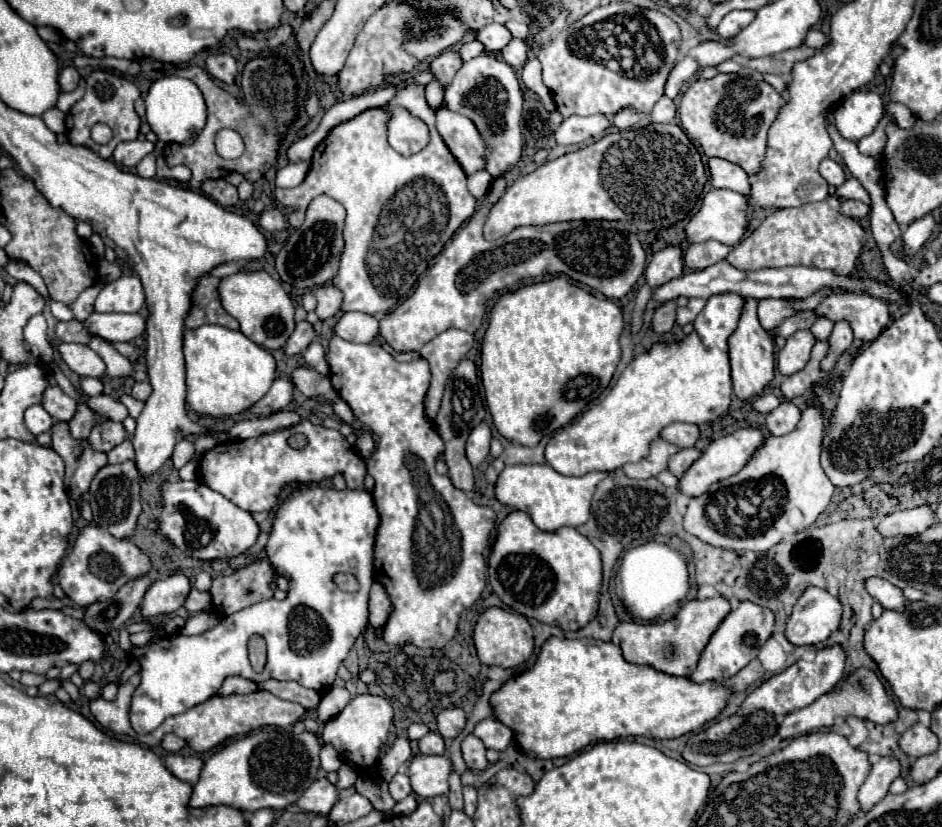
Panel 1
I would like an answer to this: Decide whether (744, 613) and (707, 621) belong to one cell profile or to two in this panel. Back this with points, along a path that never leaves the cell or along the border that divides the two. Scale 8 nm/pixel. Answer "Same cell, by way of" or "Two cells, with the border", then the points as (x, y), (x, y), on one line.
Two cells, with the border (689, 677), (691, 672), (697, 667), (711, 636), (719, 628), (721, 622), (731, 613), (733, 606)

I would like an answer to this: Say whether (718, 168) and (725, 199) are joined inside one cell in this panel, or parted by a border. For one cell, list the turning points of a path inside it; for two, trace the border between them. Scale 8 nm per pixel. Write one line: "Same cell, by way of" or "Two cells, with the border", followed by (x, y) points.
Two cells, with the border (713, 189), (734, 190), (735, 192), (739, 192), (739, 194), (746, 195)

